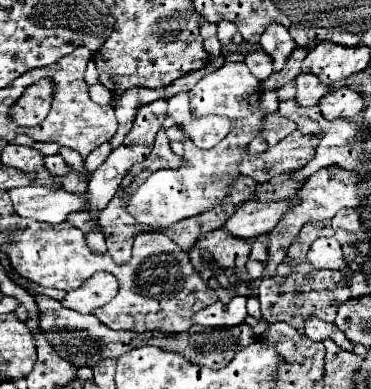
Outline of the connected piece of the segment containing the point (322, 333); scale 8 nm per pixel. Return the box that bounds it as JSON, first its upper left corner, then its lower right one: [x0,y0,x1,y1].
[304,315,352,351]

